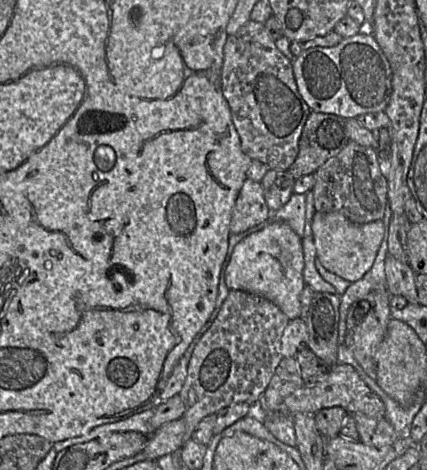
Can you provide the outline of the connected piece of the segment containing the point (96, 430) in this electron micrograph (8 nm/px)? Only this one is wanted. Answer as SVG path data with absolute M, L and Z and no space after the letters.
M153 408L148 409L116 422L96 426L81 436L53 443L52 448L54 448L54 450L56 450L58 453L60 450L65 449L69 446L93 440L100 435L104 435L110 432L137 431L147 436L151 436L154 433L152 432L151 427L151 419L154 415L154 411L155 409Z

